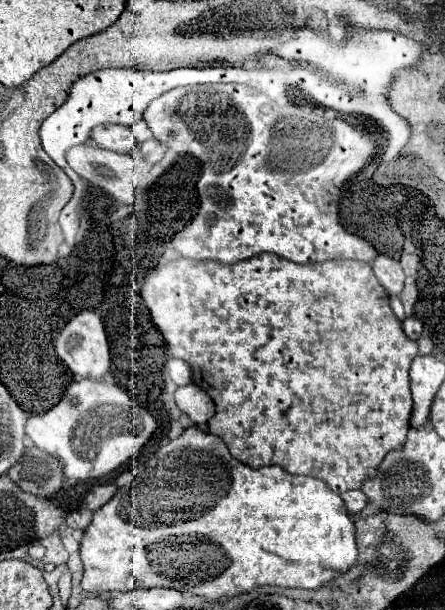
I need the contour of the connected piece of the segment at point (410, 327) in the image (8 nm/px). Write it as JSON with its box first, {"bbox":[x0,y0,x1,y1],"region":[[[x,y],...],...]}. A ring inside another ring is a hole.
{"bbox":[402,319,422,341],"region":[[[404,319],[404,321],[402,321],[402,327],[404,327],[404,333],[406,333],[412,341],[416,341],[416,339],[420,337],[420,333],[422,333],[422,323],[420,323],[418,319]]]}

